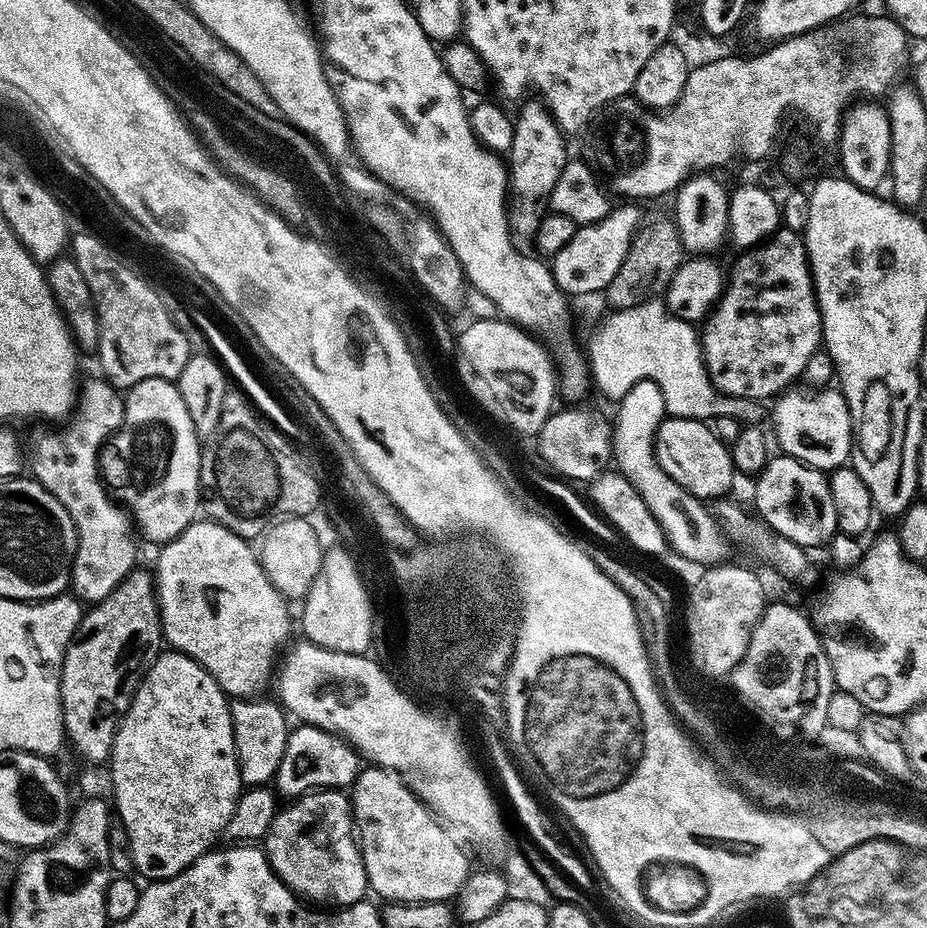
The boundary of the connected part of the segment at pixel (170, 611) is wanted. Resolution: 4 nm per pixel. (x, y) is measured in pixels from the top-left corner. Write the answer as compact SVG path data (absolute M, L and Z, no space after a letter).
M197 522L177 540L171 540L159 549L160 557L154 567L160 625L164 628L165 641L175 651L201 664L218 682L225 696L238 700L260 698L267 693L264 691L271 680L273 683L278 668L280 644L287 645L288 635L292 632L289 601L272 585L252 547L249 541L220 524Z

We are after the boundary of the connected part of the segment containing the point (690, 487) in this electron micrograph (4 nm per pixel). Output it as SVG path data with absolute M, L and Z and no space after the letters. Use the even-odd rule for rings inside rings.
M665 419L656 435L656 458L662 470L666 470L666 474L678 482L678 486L705 502L724 498L719 496L726 495L732 483L738 479L729 445L718 442L703 420Z

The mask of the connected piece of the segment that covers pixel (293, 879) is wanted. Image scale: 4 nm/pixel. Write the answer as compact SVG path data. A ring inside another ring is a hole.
M344 790L311 792L284 807L277 811L262 844L277 878L297 898L312 906L342 909L361 903L370 889L349 793Z

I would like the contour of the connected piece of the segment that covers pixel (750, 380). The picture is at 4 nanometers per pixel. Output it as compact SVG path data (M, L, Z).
M781 230L763 246L743 255L727 277L720 303L703 325L704 365L712 385L723 396L741 402L771 401L803 377L810 358L821 351L820 339L826 330L816 301L805 237L799 231Z

